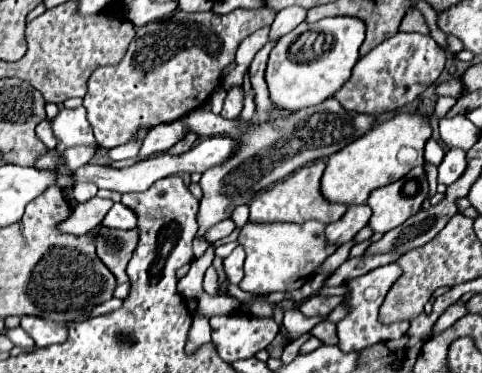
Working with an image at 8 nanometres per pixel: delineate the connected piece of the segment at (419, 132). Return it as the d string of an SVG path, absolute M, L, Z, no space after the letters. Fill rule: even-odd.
M401 113L389 121L375 125L369 133L349 143L327 159L321 177L321 193L331 203L363 205L373 189L395 183L405 177L413 167L423 165L423 147L431 137L431 125L421 115Z

